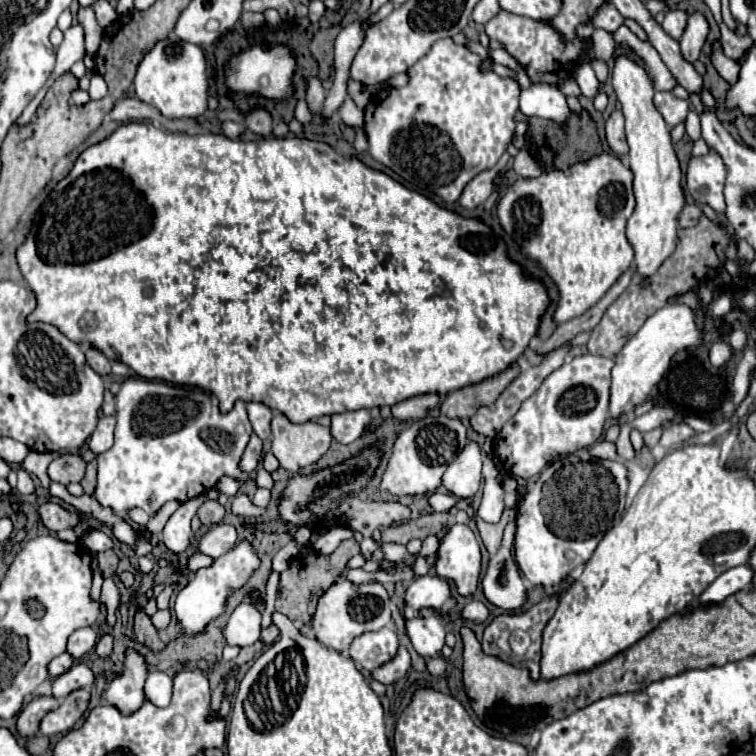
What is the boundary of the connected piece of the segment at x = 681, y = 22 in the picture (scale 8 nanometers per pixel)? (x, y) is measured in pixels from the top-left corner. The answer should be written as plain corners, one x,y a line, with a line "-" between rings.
674,9
674,11
668,11
666,17
664,17
664,31
672,37
672,39
680,39
684,29
686,29
686,21
688,21
688,13
686,11
680,11
680,9

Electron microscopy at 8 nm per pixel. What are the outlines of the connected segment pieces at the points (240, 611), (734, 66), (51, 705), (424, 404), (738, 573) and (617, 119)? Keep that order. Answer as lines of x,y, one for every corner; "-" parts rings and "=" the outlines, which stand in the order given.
242,603
234,609
234,613
228,619
228,625
224,629
228,645
252,645
258,641
262,625
260,625
262,613
256,603
=
716,43
716,45
714,45
714,49
712,49
712,61
714,61
714,65
716,65
718,73
720,73
728,83
734,83
734,81
738,79
740,65
738,65
736,61
728,59
728,57
722,53
720,43
=
52,695
50,697
32,699
18,715
18,731
20,731
20,735
34,735
38,731
40,719
48,711
54,711
56,707
60,707
60,701
54,699
=
426,393
426,395
416,395
406,401
400,401
392,407
392,417
398,421
414,421
422,419
428,415
430,409
440,405
440,395
438,393
=
738,565
738,567
732,567
728,571
724,571
700,597
698,597
698,603
704,605
704,603
720,603
720,599
726,599
728,595
736,593
736,591
744,591
744,589
750,589
752,585
752,567
750,565
=
614,111
610,115
610,119
606,121
606,141
610,145
610,151
616,157
622,157
628,153
628,145
626,145
626,135
624,135
624,115
622,111

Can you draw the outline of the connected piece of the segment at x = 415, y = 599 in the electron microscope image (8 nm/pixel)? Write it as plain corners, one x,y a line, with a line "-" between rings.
422,575
416,577
404,593
406,605
410,605
414,611
420,609
438,609
448,601
450,587
444,579
438,575

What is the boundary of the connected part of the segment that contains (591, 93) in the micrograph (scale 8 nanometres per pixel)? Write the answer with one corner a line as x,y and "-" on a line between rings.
590,63
578,65
578,69
574,73
574,79
580,85
580,91
582,91
584,97
590,97
590,99
596,97
596,93
598,93
598,79
596,79

